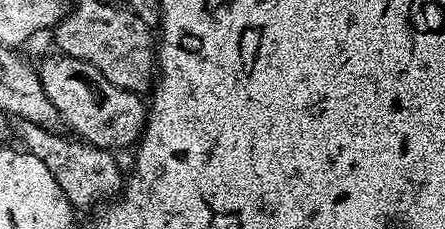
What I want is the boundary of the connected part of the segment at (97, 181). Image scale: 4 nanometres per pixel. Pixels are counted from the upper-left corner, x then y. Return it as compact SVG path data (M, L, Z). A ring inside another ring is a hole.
M24 120L18 121L17 136L18 134L23 139L22 147L37 158L41 158L41 162L45 162L49 174L53 174L57 186L61 186L72 208L82 210L82 208L92 207L91 209L94 209L120 195L125 176L124 173L119 173L119 164L111 157L114 155L108 149L92 148L90 144L85 144L82 140L72 138L70 135L55 136L59 134L52 129L42 128Z

